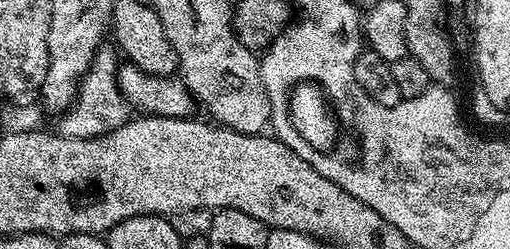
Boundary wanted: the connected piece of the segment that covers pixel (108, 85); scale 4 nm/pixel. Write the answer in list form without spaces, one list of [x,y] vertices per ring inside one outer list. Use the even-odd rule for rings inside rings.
[[[101,46],[96,52],[91,69],[85,73],[84,80],[76,90],[75,103],[59,116],[59,134],[67,139],[93,139],[99,135],[105,135],[121,127],[130,118],[130,108],[124,99],[124,94],[120,91],[118,78],[122,63],[117,52],[111,46],[109,47]]]

